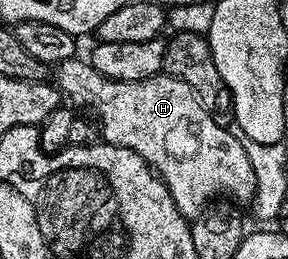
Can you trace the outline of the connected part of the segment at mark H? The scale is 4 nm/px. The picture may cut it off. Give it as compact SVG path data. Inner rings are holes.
M77 57L55 64L54 83L67 98L81 99L96 110L103 142L130 149L148 162L170 189L170 197L185 219L197 219L213 201L253 202L258 167L248 156L249 148L216 123L220 122L217 116L200 104L186 81L159 73L146 80L119 83L98 73L87 58Z

